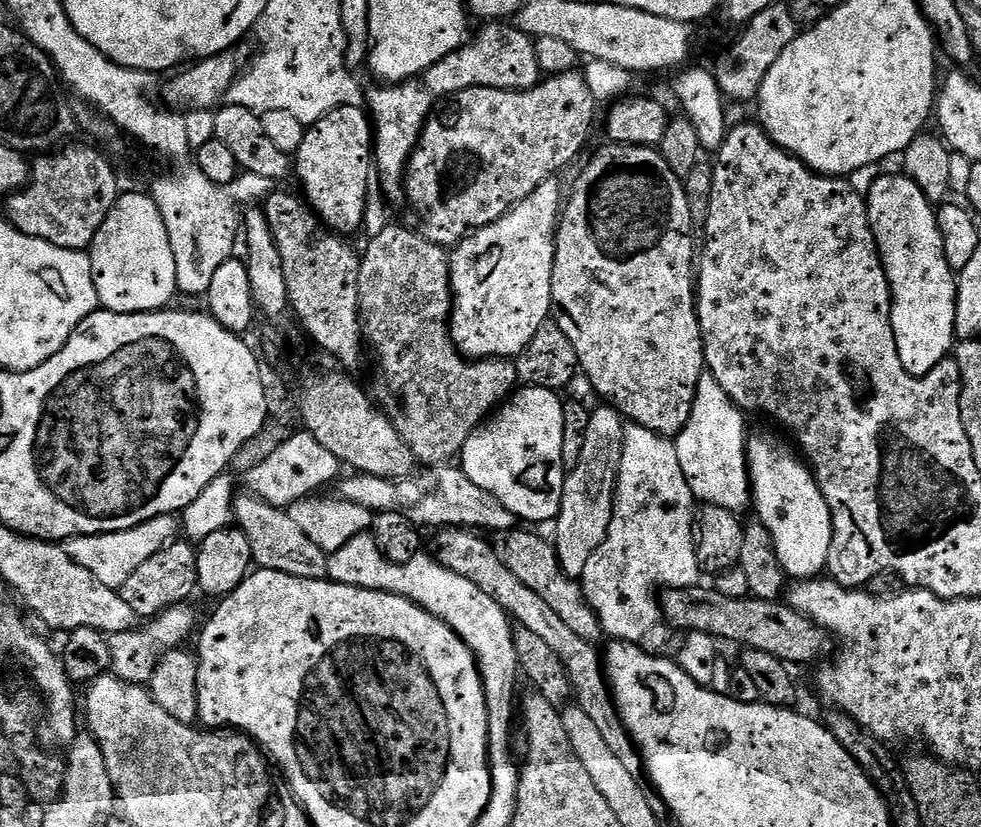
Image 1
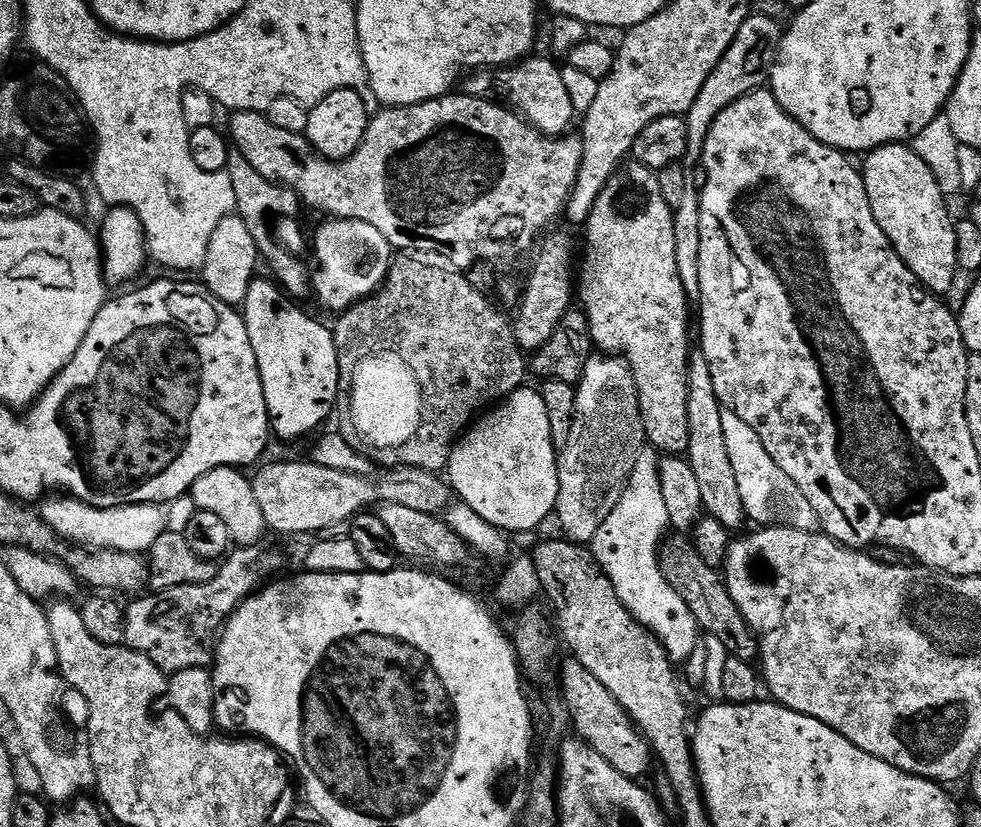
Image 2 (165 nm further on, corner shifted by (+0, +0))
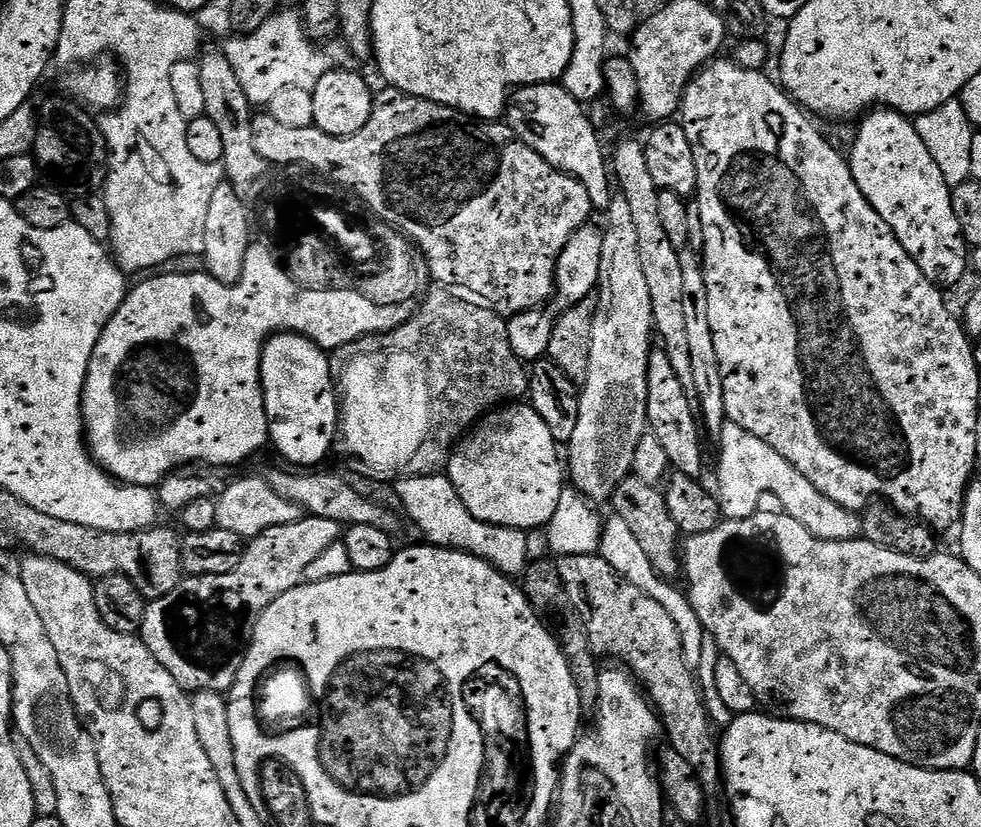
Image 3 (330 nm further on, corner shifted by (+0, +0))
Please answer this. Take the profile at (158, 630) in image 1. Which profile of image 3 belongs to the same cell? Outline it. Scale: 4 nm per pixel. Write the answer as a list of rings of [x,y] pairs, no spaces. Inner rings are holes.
[[[307,514],[286,526],[270,526],[262,534],[251,537],[250,543],[242,554],[242,562],[230,570],[230,574],[210,574],[209,576],[185,575],[170,594],[151,601],[144,609],[139,637],[144,645],[170,670],[170,678],[178,686],[191,694],[202,690],[214,690],[227,694],[238,676],[238,670],[244,661],[246,645],[252,638],[252,631],[258,618],[282,594],[294,590],[305,583],[306,566],[326,550],[326,546],[337,543],[342,536],[342,526],[330,518],[318,518]]]

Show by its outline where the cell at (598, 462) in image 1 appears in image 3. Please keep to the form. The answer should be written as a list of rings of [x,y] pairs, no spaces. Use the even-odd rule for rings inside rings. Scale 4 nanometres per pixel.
[[[619,194],[613,195],[612,204],[606,209],[608,225],[603,225],[604,237],[602,238],[602,256],[600,281],[596,304],[594,303],[594,315],[592,318],[592,333],[590,334],[590,366],[586,374],[586,382],[580,388],[580,405],[578,406],[578,427],[574,429],[574,438],[566,445],[566,476],[571,487],[593,502],[611,501],[614,490],[623,480],[632,475],[634,466],[634,453],[638,450],[638,442],[649,431],[648,427],[648,357],[654,351],[654,329],[652,326],[652,307],[650,306],[650,289],[646,287],[646,277],[642,274],[642,258],[638,258],[638,233],[634,231],[634,217],[630,215],[630,205],[626,198]]]

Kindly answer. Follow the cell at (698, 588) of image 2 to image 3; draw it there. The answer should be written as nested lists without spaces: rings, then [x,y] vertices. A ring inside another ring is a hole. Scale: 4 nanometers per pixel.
[[[634,475],[627,476],[614,490],[610,507],[618,518],[622,518],[622,522],[627,522],[630,526],[634,538],[638,538],[642,550],[646,553],[646,558],[650,558],[650,564],[660,576],[676,578],[672,576],[681,575],[682,560],[678,555],[678,549],[682,544],[682,534],[674,518],[670,518],[670,510],[664,501],[664,492],[657,485],[642,482],[642,478]]]

